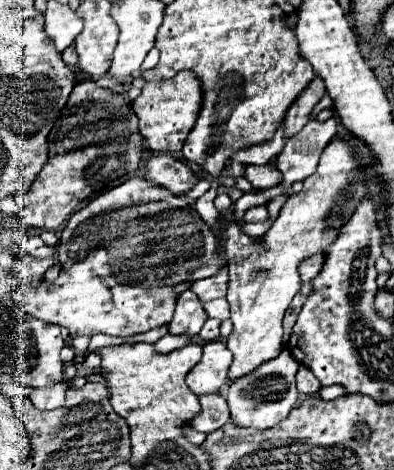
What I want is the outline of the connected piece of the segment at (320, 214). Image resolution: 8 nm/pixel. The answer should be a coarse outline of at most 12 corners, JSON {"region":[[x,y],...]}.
{"region":[[333,138],[259,238],[217,218],[231,380],[277,356],[297,268],[367,194]]}

